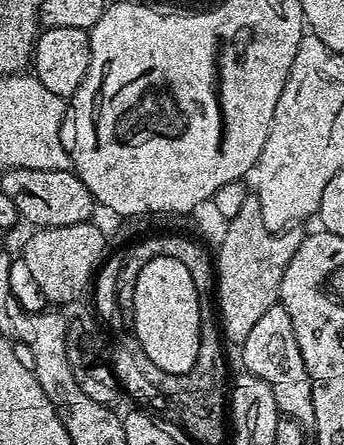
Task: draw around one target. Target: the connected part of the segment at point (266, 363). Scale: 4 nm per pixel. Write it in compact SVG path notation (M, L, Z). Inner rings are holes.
M276 301L265 314L254 324L241 345L243 351L242 370L249 375L256 375L269 385L273 393L273 401L277 401L280 416L296 419L304 429L314 428L313 389L309 381L309 373L305 369L305 361L301 357L301 348L297 345L297 337L293 333L293 321L289 313L285 313L282 303Z

